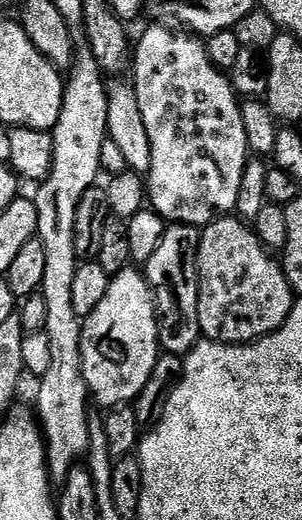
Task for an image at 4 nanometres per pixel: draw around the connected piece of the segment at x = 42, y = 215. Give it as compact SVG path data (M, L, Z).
M88 49L77 52L76 58L69 68L68 78L64 83L62 93L62 108L60 121L53 129L54 159L51 161L50 174L41 181L36 194L38 205L38 233L37 238L42 240L44 247L44 281L40 294L47 303L47 321L44 334L50 342L50 368L48 373L41 376L38 387L38 411L36 418L42 429L42 437L46 441L46 470L50 472L51 480L61 481L68 472L87 454L89 449L89 419L92 411L88 402L86 382L82 377L82 354L80 341L82 340L82 323L79 315L72 309L72 277L79 265L78 254L74 252L74 230L76 229L76 209L80 197L89 187L95 186L97 175L100 175L101 143L108 138L106 122L108 121L108 83Z

